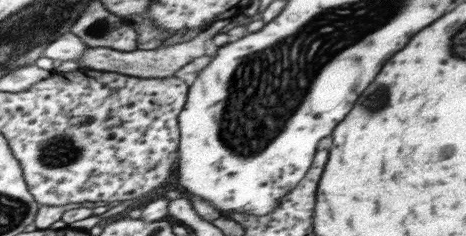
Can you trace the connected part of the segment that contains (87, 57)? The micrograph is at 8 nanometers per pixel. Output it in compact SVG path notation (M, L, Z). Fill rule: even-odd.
M222 19L213 23L207 31L203 31L197 39L189 41L189 43L179 43L173 47L159 47L159 49L151 50L135 50L131 53L121 53L116 49L107 49L107 47L89 47L83 56L77 61L80 68L89 68L97 71L121 72L123 75L139 76L141 78L167 78L174 76L181 67L185 67L187 63L191 63L197 58L205 55L205 43L209 39L213 39L223 27L227 27L231 23L231 19Z

